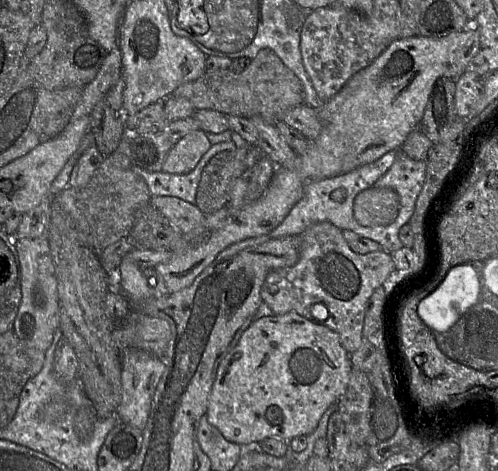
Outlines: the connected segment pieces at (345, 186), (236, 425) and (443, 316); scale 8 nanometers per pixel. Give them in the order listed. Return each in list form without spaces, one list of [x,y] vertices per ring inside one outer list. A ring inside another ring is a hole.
[[[391,150],[374,162],[361,166],[346,174],[332,178],[307,182],[303,197],[293,206],[285,219],[268,234],[238,241],[218,253],[215,261],[229,258],[238,252],[261,245],[270,239],[290,235],[300,235],[309,226],[319,222],[329,222],[340,230],[351,230],[355,234],[379,243],[382,250],[393,253],[403,247],[399,239],[401,226],[408,223],[415,208],[426,176],[426,161],[416,161],[399,150]],[[370,187],[391,188],[399,196],[399,212],[396,219],[386,226],[362,226],[353,215],[353,202],[357,194]]]
[[[296,312],[261,317],[253,320],[249,327],[242,333],[235,347],[220,361],[208,399],[208,409],[206,411],[208,422],[216,427],[227,441],[239,444],[244,448],[255,447],[262,440],[271,437],[289,441],[297,436],[308,436],[316,429],[320,418],[327,408],[336,403],[346,391],[350,372],[350,355],[341,345],[339,335],[333,330],[324,325],[313,323]]]
[[[459,263],[448,271],[432,293],[419,302],[417,314],[431,331],[445,332],[479,301],[479,290],[480,274],[473,266]]]

